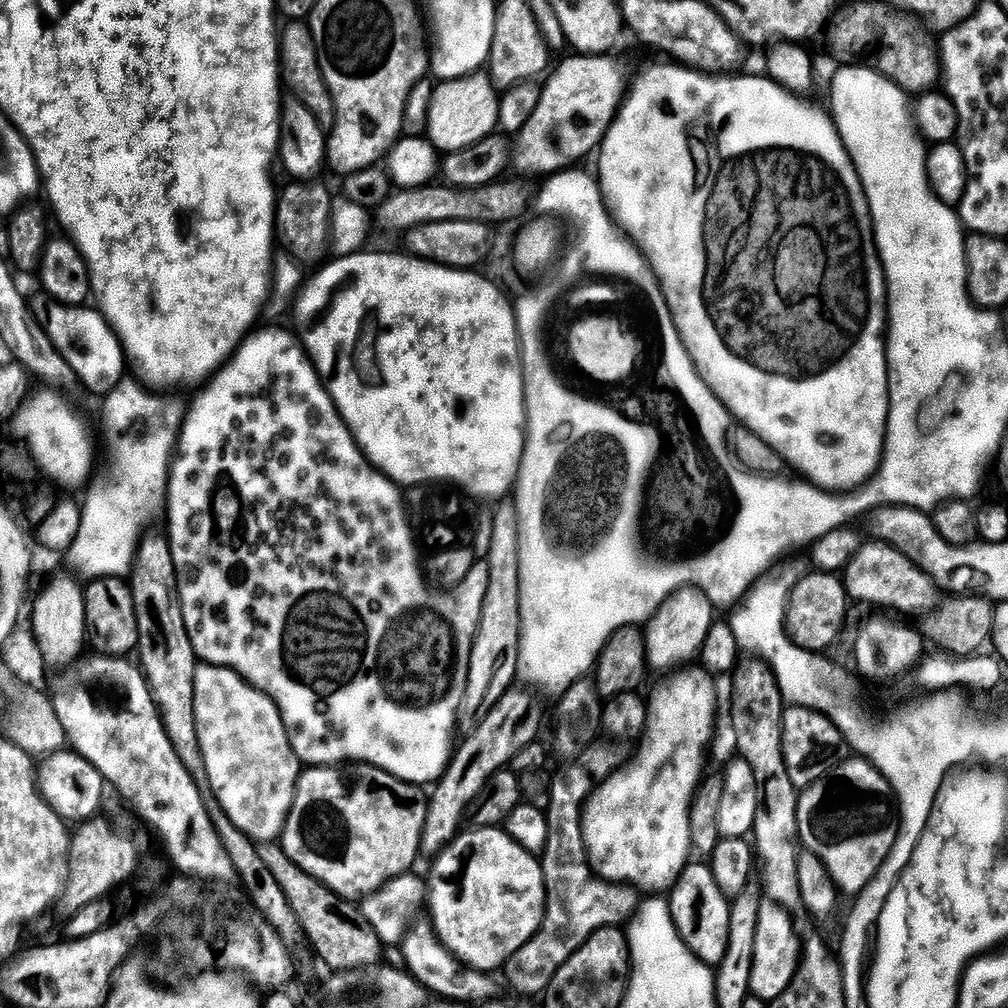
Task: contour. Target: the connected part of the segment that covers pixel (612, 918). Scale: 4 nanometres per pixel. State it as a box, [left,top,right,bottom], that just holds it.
[506,832,640,998]

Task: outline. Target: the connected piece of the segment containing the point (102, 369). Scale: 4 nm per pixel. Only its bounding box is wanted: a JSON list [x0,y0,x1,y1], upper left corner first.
[46,302,126,394]

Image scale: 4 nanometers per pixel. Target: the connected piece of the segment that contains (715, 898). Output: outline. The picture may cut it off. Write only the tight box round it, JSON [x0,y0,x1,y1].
[670,863,732,966]

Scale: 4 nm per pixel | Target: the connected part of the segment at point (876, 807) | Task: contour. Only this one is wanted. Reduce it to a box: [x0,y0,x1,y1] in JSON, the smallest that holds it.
[798,758,901,894]

